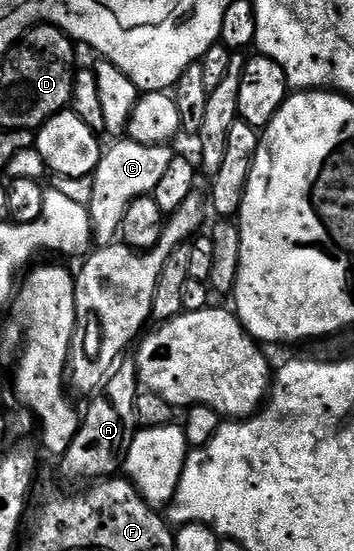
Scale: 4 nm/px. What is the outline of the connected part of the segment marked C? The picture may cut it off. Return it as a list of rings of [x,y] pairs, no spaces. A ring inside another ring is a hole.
[[[130,140],[122,141],[115,142],[112,146],[108,145],[104,149],[103,159],[89,182],[91,223],[95,228],[95,242],[99,246],[112,245],[120,237],[130,205],[139,198],[154,195],[157,184],[161,184],[161,178],[168,171],[173,157],[170,145],[150,146]]]

